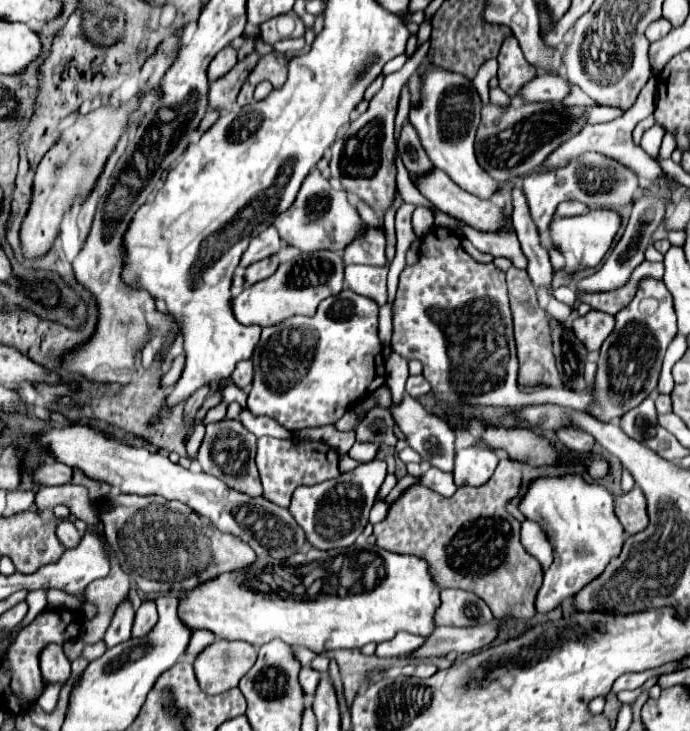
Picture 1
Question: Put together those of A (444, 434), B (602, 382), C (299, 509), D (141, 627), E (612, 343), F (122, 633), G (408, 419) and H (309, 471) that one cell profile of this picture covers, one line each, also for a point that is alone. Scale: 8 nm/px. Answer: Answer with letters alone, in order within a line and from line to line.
A G
B E
C
D
F
H

